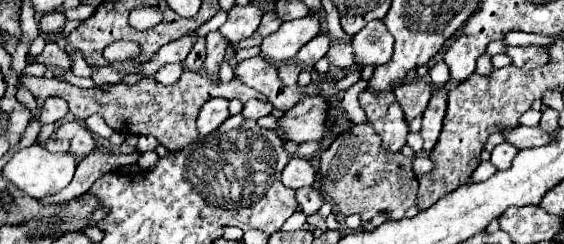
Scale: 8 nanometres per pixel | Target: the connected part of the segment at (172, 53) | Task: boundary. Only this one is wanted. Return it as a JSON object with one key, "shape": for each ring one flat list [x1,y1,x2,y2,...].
{"shape":[[191,31,191,33,183,35,183,37,179,37,177,41,171,41,171,43,167,43,167,45,163,45,163,47,157,51,155,59,151,59,151,61,147,61,145,65,141,65,139,71,141,71,143,75,153,75,163,63,181,63,181,61,191,53,197,37,199,37,199,35,197,35,195,31]]}

